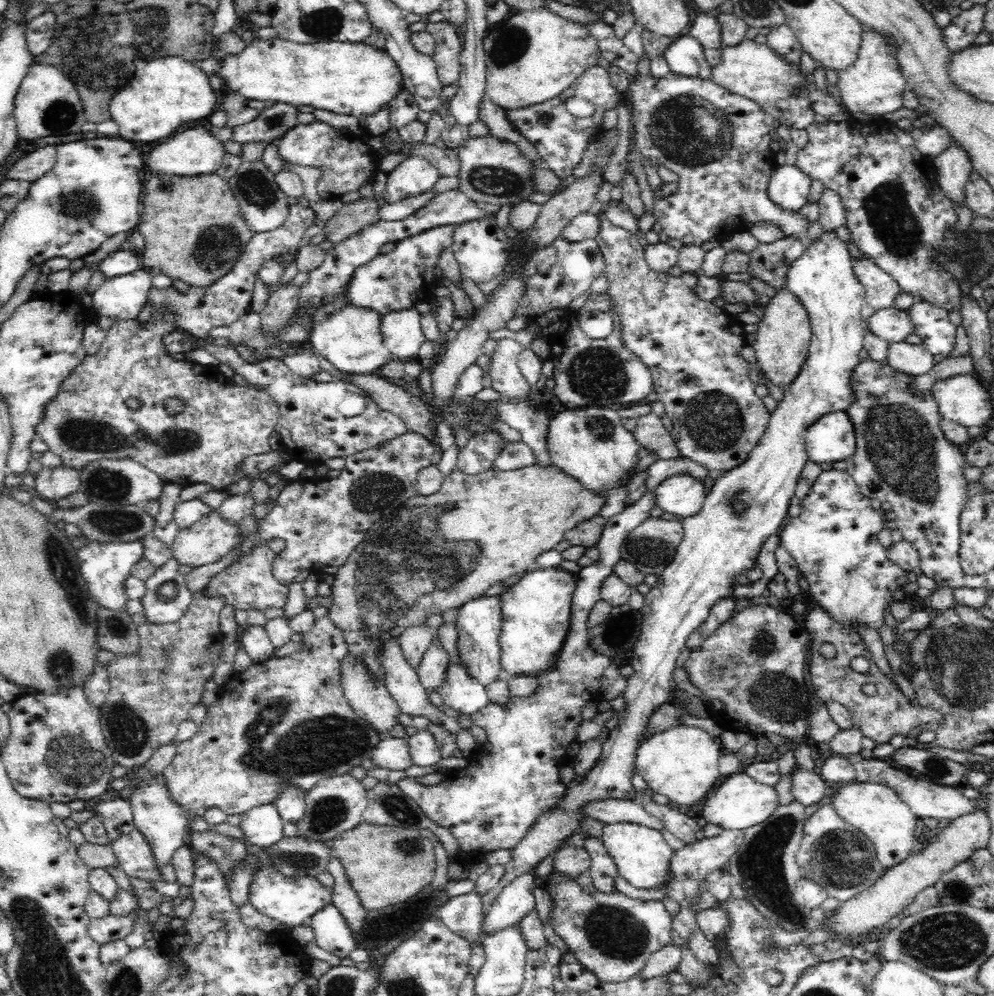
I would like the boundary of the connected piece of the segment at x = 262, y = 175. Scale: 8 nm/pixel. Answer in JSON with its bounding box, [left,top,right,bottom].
[229,160,289,233]

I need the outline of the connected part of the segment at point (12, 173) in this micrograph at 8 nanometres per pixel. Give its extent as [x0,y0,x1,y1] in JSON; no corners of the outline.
[6,145,57,182]

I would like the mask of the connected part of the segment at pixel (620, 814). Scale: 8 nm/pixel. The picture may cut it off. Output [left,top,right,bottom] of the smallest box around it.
[583,799,666,832]

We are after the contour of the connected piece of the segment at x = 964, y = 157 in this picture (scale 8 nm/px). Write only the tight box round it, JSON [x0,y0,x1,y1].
[932,140,973,204]

